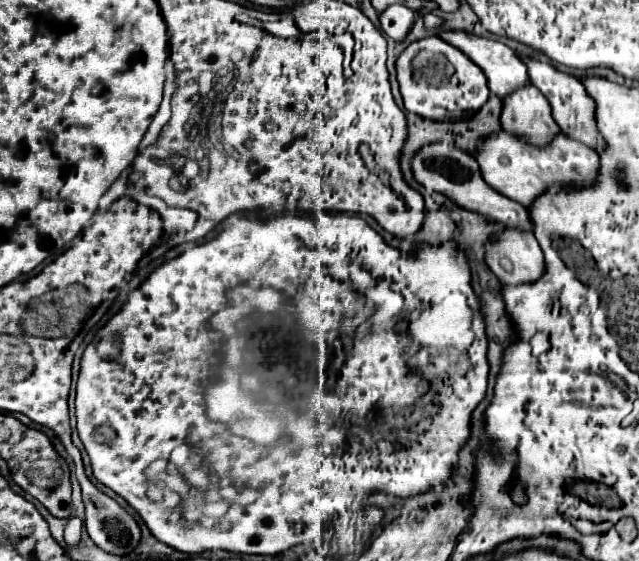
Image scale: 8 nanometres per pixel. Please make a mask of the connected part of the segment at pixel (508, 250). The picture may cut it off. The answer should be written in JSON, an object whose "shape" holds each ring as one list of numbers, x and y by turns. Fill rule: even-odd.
{"shape":[[504,229,500,237,492,237,492,247,486,251,486,263,494,275,508,285,524,285,538,281,546,271,544,253,534,233]]}

